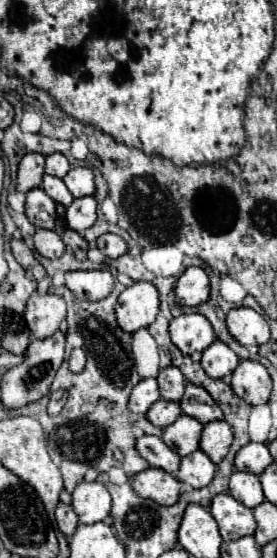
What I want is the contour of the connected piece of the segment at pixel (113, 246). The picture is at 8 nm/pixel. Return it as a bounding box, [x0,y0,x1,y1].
[96,233,128,259]

